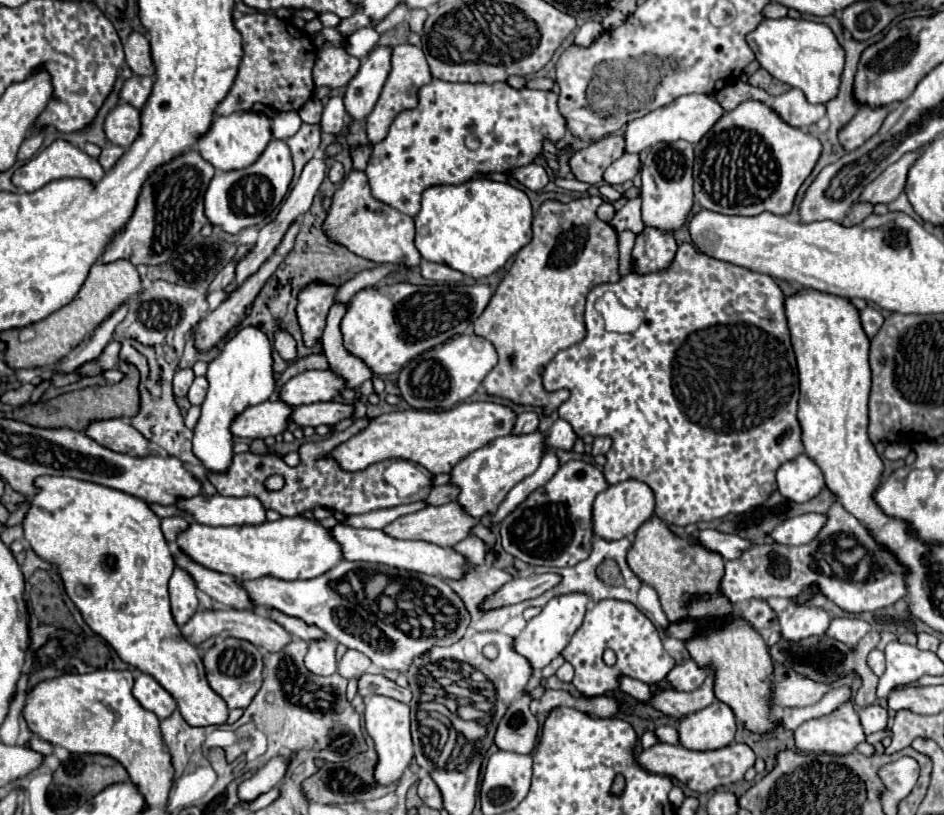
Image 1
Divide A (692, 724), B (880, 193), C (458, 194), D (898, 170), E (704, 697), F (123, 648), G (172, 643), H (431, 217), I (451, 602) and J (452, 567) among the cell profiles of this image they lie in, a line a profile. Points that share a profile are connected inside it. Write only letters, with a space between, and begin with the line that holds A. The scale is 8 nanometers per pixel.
A
B D
C H
E
F G
I
J

